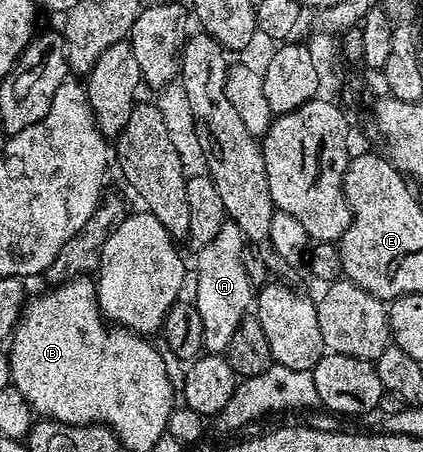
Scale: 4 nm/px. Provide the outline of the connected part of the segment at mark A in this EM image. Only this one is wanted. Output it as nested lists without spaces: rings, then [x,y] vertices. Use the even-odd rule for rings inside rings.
[[[230,220],[223,224],[221,231],[217,231],[217,236],[207,246],[198,250],[199,262],[196,263],[195,269],[193,265],[193,304],[201,315],[203,347],[208,354],[226,354],[233,333],[252,308],[253,286],[249,279],[249,271],[245,271],[244,252],[245,238],[241,227],[234,225]]]

